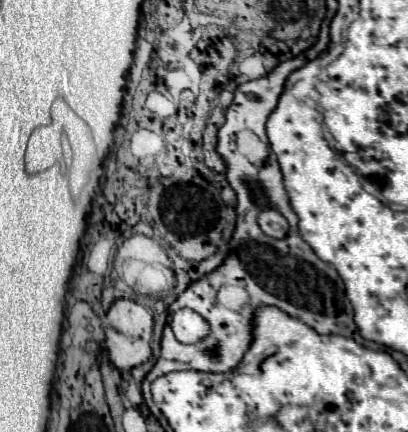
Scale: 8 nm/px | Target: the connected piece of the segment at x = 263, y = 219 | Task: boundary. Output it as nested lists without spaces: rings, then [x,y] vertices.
[[[268,207],[262,209],[258,217],[258,225],[272,239],[284,239],[284,235],[288,233],[288,221],[278,211],[272,211]]]

